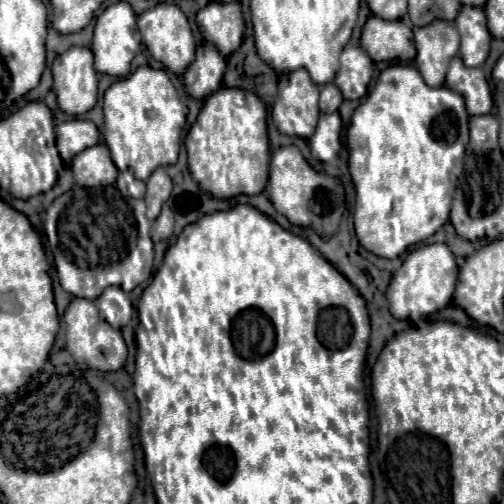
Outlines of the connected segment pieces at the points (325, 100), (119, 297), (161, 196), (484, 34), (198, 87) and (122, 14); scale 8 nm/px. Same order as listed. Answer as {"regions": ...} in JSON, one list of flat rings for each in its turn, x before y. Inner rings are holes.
{"regions":[[[328,83,328,85,322,85,320,89,320,111,322,113,334,113,338,111,342,103,342,93,336,89,334,83]],[[106,287,94,303,100,309,100,317,114,329,128,325,132,318,134,307,130,303,130,297,120,287]],[[160,167,150,175,150,179,146,183,148,183,148,191,146,191,146,197,144,197,146,207,148,207,146,215,148,215,150,221,154,221,160,215,160,209,162,209,164,201,172,193,172,181,166,175,166,171]],[[462,7,456,17,456,29,460,33,460,57,468,67,478,67,490,53,492,35,486,27,486,15,482,7]],[[204,43,196,49,196,59,184,73,184,85,188,95,194,99,206,99,214,91,222,87,222,75,226,69,226,59,212,49,212,45]],[[118,1,106,7,98,15,96,27,94,27,94,41,92,41,94,69,110,77,126,77,130,73,130,61,134,59,138,47,140,47,140,31,138,31,136,13,132,11,132,7,126,1]]]}

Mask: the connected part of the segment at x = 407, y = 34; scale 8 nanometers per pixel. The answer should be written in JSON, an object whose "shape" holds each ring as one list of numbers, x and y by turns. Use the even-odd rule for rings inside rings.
{"shape":[[370,15,364,29,360,47,372,57,372,61,402,61,408,63,416,57,412,41,412,29,402,21,384,21]]}

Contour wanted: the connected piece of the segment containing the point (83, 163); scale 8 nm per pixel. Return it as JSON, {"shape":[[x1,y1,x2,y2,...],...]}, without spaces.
{"shape":[[98,143,92,149,84,149,84,153,78,153,72,161,72,171,80,187,112,185,118,175,118,169,110,157,110,149,104,143]]}

